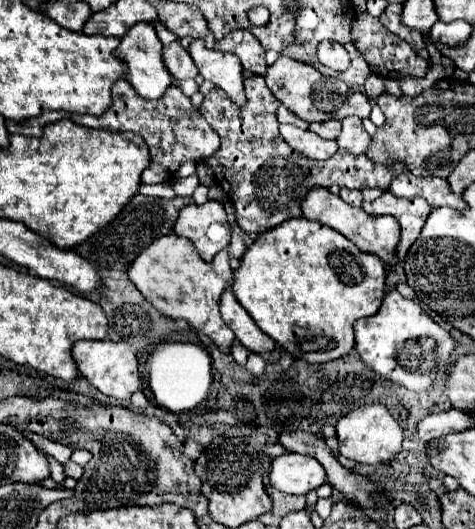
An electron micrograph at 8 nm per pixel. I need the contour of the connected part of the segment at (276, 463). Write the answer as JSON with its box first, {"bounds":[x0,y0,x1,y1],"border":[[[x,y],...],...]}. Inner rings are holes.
{"bounds":[269,453,327,495],"border":[[[285,453],[273,459],[273,471],[269,481],[275,489],[291,495],[305,495],[311,489],[317,489],[327,479],[323,465],[315,457]]]}

